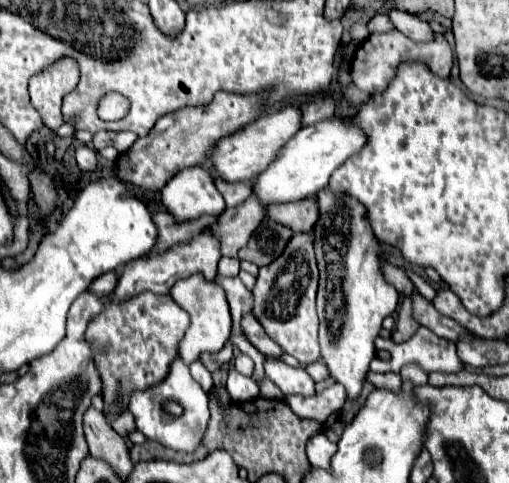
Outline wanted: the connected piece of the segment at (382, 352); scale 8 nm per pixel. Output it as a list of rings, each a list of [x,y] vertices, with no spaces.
[[[420,326],[418,332],[402,344],[394,344],[392,340],[384,340],[384,338],[376,340],[376,356],[370,362],[372,372],[380,372],[380,374],[396,372],[398,374],[400,368],[406,364],[418,364],[426,374],[430,374],[430,372],[460,372],[466,366],[464,362],[460,362],[454,342],[438,338],[432,330],[426,330],[424,326]]]

